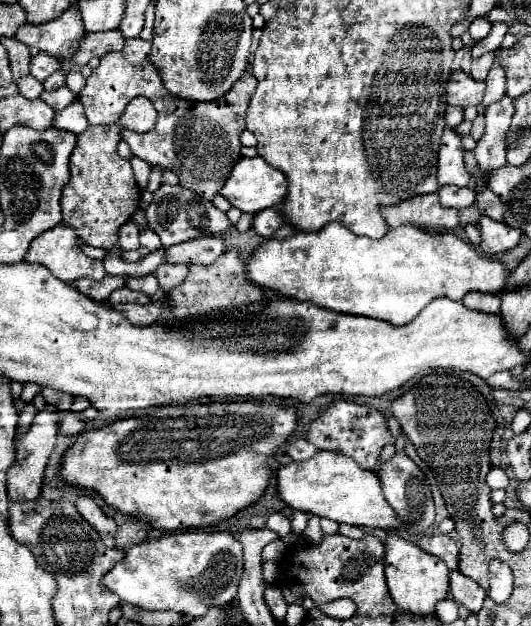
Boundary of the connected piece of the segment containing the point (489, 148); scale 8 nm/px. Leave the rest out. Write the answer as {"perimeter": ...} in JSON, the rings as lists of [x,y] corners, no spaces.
{"perimeter":[[[507,95],[501,101],[497,101],[485,109],[485,119],[487,119],[485,135],[473,151],[479,161],[479,167],[483,169],[485,175],[491,169],[503,167],[507,163],[505,161],[505,143],[509,137],[509,123],[513,119],[513,111],[515,111],[513,99]]]}

